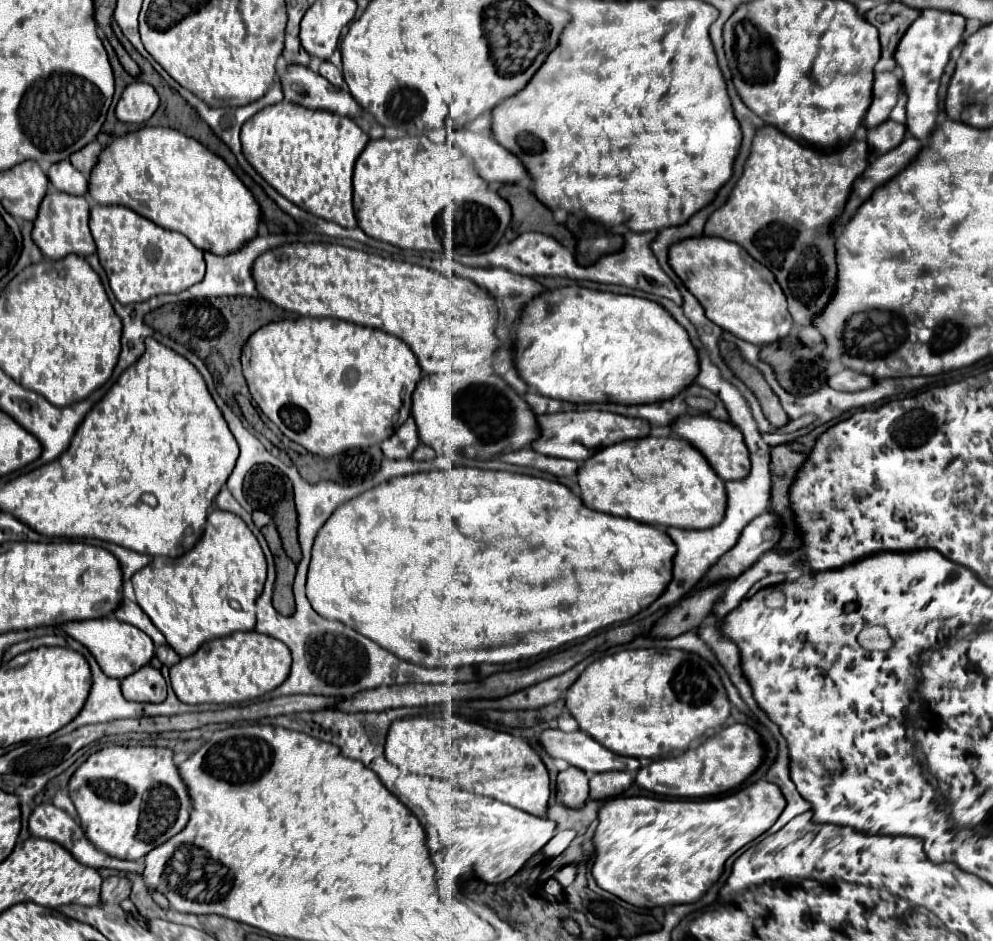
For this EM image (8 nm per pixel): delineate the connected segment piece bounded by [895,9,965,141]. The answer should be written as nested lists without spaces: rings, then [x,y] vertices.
[[[927,9],[919,15],[919,19],[911,25],[911,31],[903,35],[897,51],[895,61],[903,71],[901,85],[907,93],[907,131],[919,139],[927,141],[931,131],[935,129],[937,119],[937,89],[939,79],[943,75],[943,69],[949,61],[949,53],[953,47],[957,47],[963,39],[965,31],[965,19],[955,13],[945,13],[937,9]]]

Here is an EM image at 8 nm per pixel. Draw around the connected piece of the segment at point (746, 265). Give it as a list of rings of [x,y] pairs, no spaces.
[[[707,235],[689,237],[669,247],[669,265],[685,287],[699,299],[705,315],[739,339],[765,345],[783,339],[791,331],[793,319],[775,275],[761,263],[755,263],[755,259],[751,259],[737,243]]]

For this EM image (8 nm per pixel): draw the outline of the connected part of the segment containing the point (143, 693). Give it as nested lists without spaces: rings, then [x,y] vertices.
[[[147,665],[121,681],[121,693],[129,701],[161,703],[167,697],[167,683],[159,669]]]

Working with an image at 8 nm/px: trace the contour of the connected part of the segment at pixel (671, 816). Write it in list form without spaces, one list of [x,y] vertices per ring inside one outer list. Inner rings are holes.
[[[757,781],[719,799],[607,799],[599,809],[599,825],[593,837],[593,877],[601,889],[637,907],[695,903],[719,879],[725,861],[763,835],[783,809],[783,793],[769,781]]]

